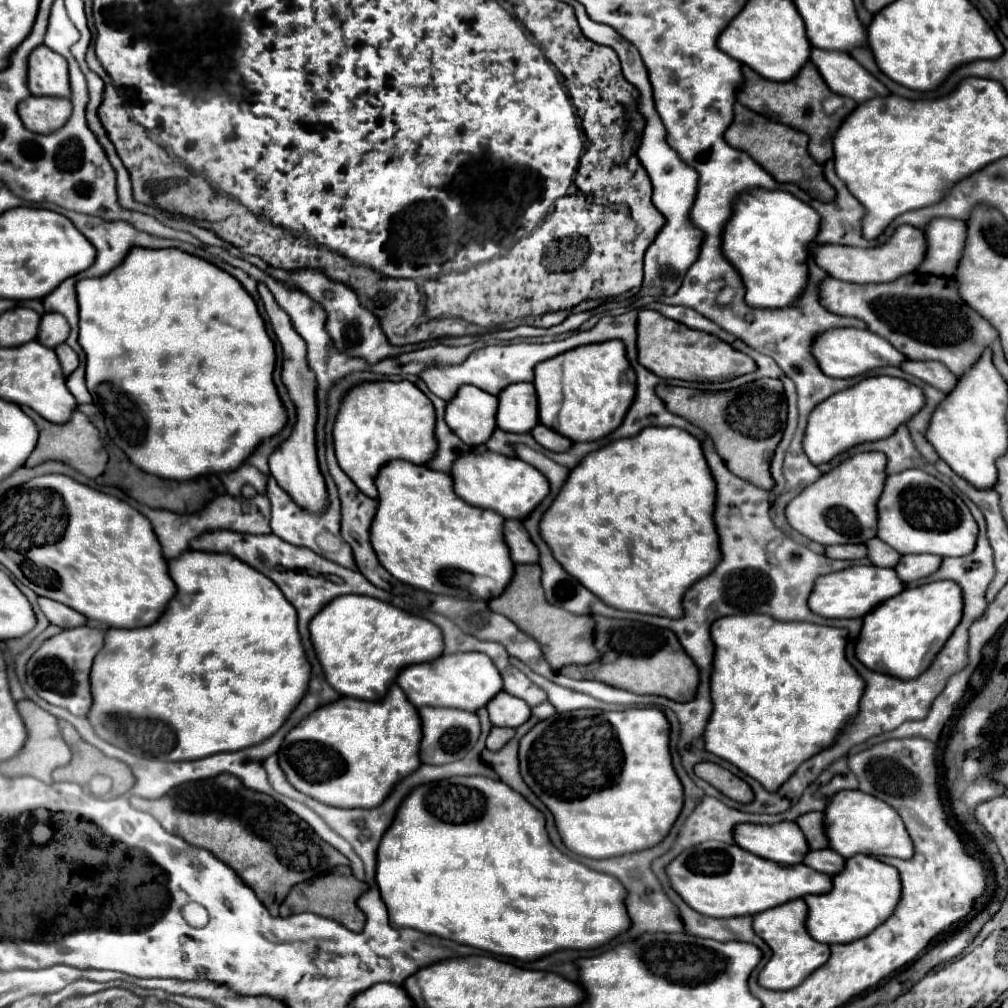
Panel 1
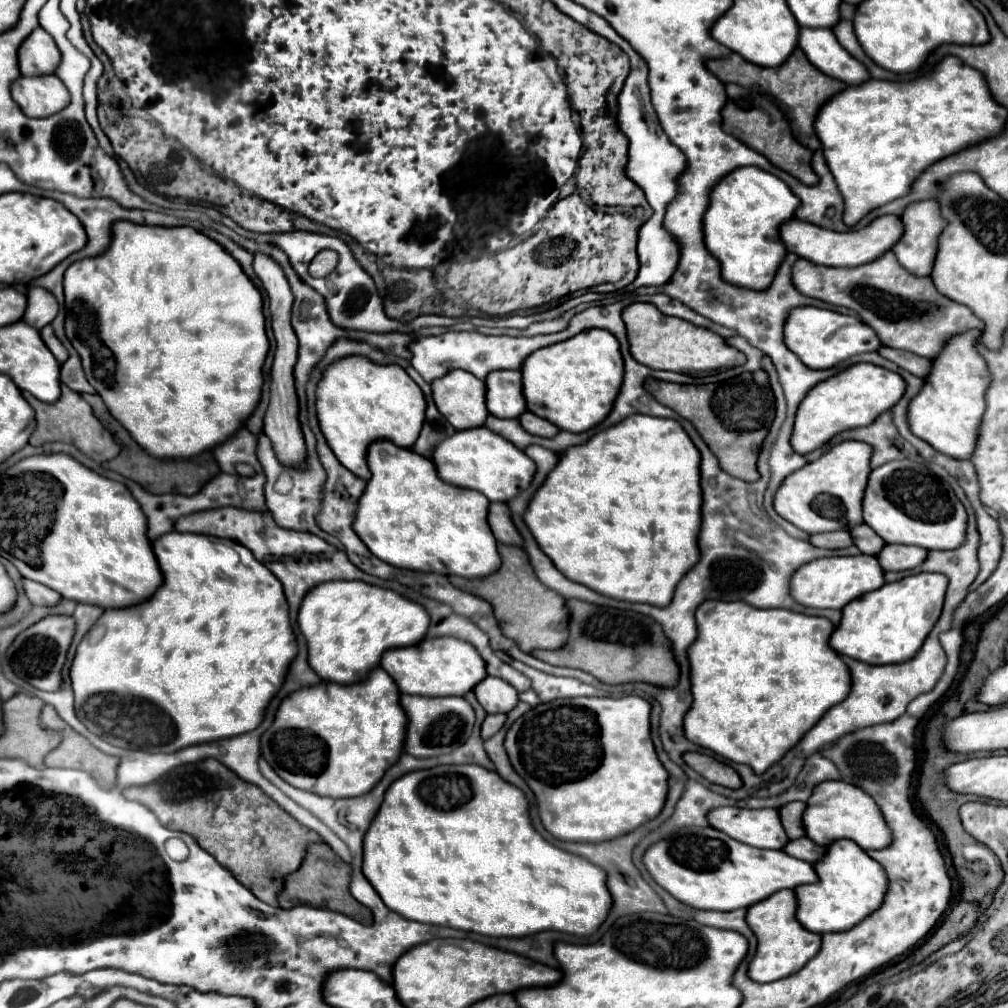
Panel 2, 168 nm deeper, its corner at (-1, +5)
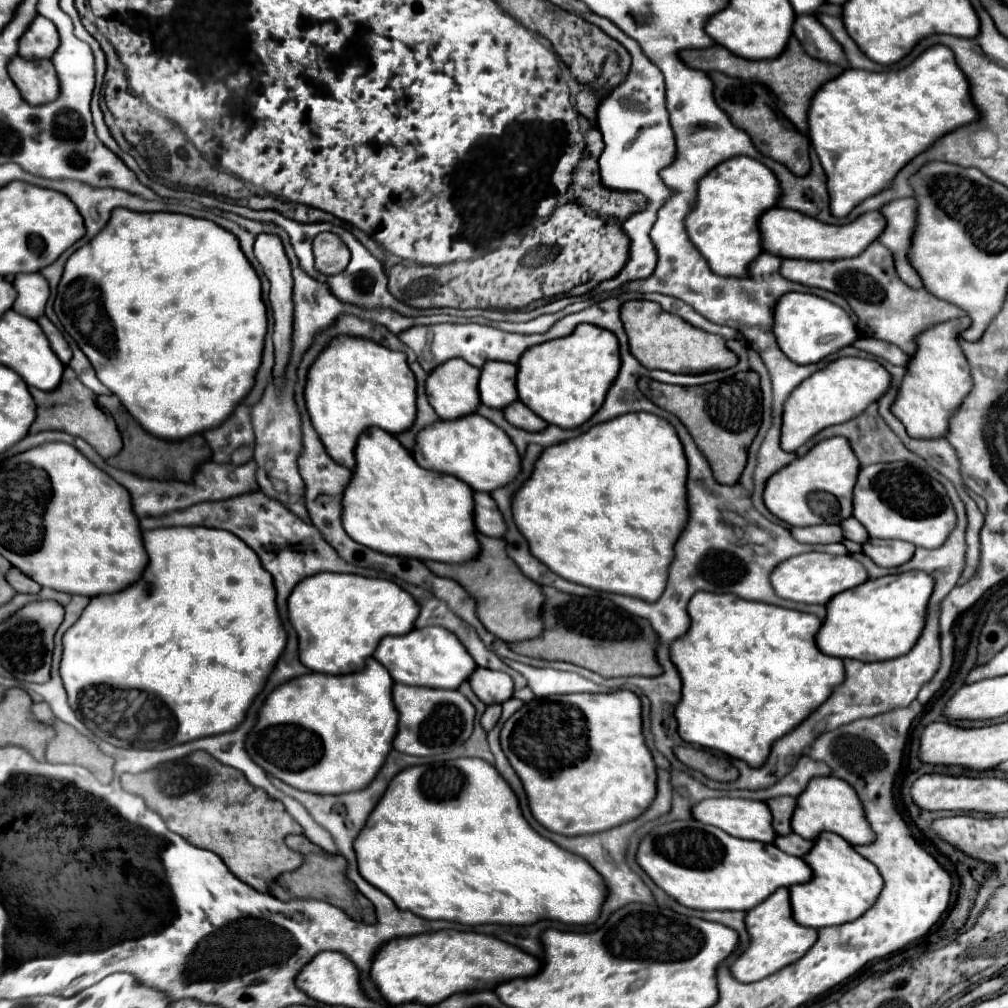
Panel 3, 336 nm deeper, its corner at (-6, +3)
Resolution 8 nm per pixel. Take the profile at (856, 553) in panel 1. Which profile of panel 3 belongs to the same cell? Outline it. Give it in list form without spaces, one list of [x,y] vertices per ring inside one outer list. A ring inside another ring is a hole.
[[[838,525],[790,527],[790,533],[800,543],[840,543],[842,541],[842,529]]]

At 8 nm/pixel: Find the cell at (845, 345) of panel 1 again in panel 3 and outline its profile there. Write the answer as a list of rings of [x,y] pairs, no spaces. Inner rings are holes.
[[[794,291],[778,299],[776,309],[774,309],[774,329],[772,331],[776,335],[776,341],[782,353],[786,353],[790,361],[800,363],[800,365],[818,363],[820,359],[828,357],[830,353],[846,345],[852,345],[852,341],[858,339],[858,331],[842,307],[818,295],[794,293]]]

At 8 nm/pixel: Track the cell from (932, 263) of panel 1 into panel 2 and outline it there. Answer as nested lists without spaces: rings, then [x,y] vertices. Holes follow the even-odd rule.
[[[919,201],[919,203],[911,203],[909,209],[905,209],[903,213],[903,223],[905,223],[905,233],[901,237],[901,241],[893,247],[893,253],[897,255],[897,259],[901,261],[901,265],[913,273],[913,275],[931,275],[933,271],[933,261],[937,255],[937,241],[939,241],[939,233],[941,229],[945,229],[945,217],[941,217],[941,209],[937,205],[937,201]]]

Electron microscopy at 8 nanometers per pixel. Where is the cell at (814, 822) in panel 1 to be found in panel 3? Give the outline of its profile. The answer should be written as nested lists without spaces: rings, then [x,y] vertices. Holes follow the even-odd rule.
[[[776,797],[776,799],[770,799],[766,803],[768,803],[770,813],[772,813],[774,831],[778,835],[792,833],[790,819],[792,819],[792,813],[794,813],[794,807],[796,807],[796,799],[794,797]]]

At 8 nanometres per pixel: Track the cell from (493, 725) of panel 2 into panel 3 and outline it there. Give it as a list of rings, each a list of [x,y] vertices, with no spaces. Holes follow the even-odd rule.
[[[498,703],[486,707],[486,711],[484,711],[482,719],[480,719],[480,723],[482,723],[482,727],[484,727],[486,731],[490,731],[490,729],[496,725],[496,721],[498,721],[498,717],[500,717],[500,711],[502,711],[502,707],[500,707]]]

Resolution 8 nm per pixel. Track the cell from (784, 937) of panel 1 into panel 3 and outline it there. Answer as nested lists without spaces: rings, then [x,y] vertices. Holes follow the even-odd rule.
[[[780,887],[778,891],[774,891],[774,895],[770,895],[758,907],[754,907],[746,913],[746,929],[750,933],[750,945],[730,965],[732,977],[738,979],[740,983],[760,981],[760,979],[780,971],[782,967],[798,961],[816,943],[816,937],[818,937],[816,929],[802,927],[792,919],[790,893],[786,887]]]

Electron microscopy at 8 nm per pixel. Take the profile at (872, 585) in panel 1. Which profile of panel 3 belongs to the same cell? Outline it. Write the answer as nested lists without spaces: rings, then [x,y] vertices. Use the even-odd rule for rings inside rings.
[[[816,551],[794,555],[794,557],[778,563],[778,567],[774,567],[774,571],[770,575],[770,583],[776,591],[776,595],[790,599],[790,601],[818,603],[818,605],[828,603],[834,595],[838,595],[846,589],[852,589],[864,581],[868,581],[866,569],[850,555],[828,555],[828,553],[816,553]]]

